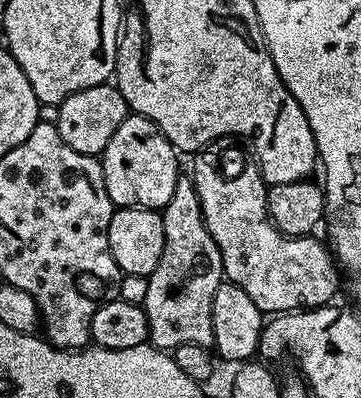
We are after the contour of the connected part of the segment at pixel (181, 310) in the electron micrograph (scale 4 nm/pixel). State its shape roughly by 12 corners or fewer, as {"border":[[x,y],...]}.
{"border":[[178,175],[143,305],[149,340],[212,345],[225,271]]}

